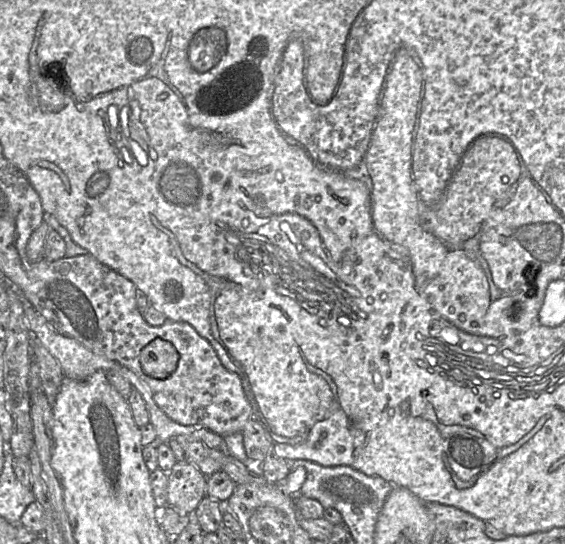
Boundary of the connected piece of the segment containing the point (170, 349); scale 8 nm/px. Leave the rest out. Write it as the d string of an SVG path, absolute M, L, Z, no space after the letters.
M156 338L140 353L143 371L156 379L169 377L177 368L179 353L172 343Z

